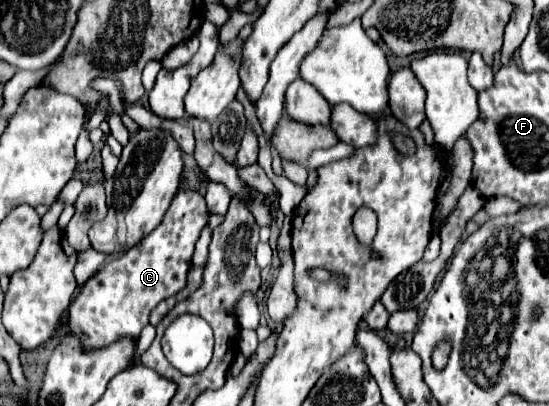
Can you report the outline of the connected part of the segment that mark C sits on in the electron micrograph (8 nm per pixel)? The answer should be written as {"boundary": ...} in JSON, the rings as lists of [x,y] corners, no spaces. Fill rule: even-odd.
{"boundary":[[[190,189],[179,190],[171,208],[173,214],[169,210],[169,214],[165,214],[161,224],[145,236],[145,240],[103,264],[103,268],[83,286],[79,298],[71,304],[69,330],[77,334],[87,348],[109,346],[125,334],[137,338],[149,324],[151,310],[185,286],[195,242],[199,240],[199,232],[206,225],[210,213],[204,196]]]}

